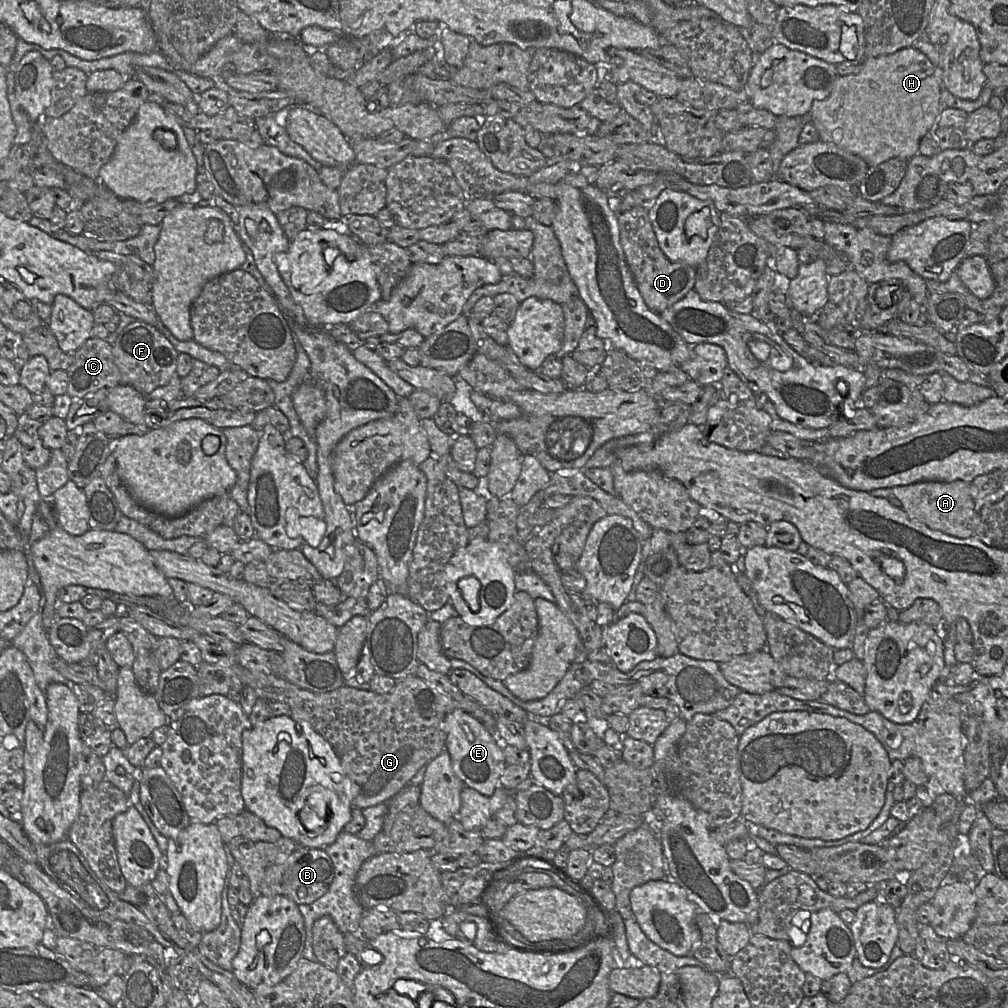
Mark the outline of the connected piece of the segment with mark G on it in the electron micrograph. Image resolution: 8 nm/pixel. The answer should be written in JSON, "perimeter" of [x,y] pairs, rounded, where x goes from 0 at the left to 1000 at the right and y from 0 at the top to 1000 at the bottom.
{"perimeter":[[[200,657],[195,667],[199,690],[226,689],[230,678],[238,676],[251,683],[256,691],[287,699],[291,713],[306,716],[328,739],[350,780],[350,800],[356,803],[384,797],[408,776],[417,762],[441,743],[438,716],[449,704],[461,704],[493,730],[491,709],[470,693],[462,690],[451,694],[412,670],[393,675],[388,687],[374,688],[343,680],[328,687],[310,687],[272,669],[250,666],[236,658]]]}

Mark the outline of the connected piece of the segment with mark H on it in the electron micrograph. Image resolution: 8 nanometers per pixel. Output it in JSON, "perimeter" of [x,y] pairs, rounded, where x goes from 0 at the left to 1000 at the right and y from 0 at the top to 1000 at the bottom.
{"perimeter":[[[898,47],[887,53],[858,58],[857,65],[850,73],[830,75],[823,94],[807,101],[804,116],[814,140],[853,155],[861,165],[872,164],[884,157],[901,161],[912,152],[914,138],[930,125],[935,88],[936,69],[913,50]]]}

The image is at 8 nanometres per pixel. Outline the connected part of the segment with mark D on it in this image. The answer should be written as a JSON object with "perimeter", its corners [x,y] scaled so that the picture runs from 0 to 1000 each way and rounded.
{"perimeter":[[[630,204],[621,210],[613,210],[612,215],[616,244],[631,283],[642,304],[656,311],[688,287],[690,266],[680,260],[666,259],[661,255],[654,244],[642,205]]]}

